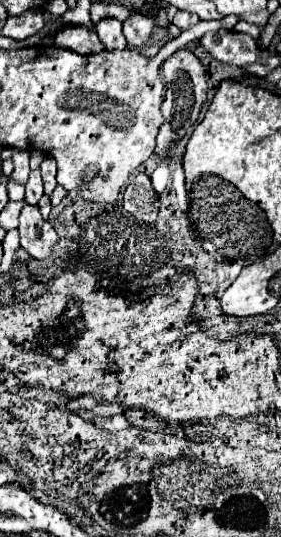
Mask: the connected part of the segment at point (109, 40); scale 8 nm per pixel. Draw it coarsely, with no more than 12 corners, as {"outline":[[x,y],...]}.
{"outline":[[103,19],[97,29],[107,51],[125,49],[121,21]]}

